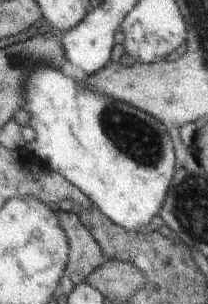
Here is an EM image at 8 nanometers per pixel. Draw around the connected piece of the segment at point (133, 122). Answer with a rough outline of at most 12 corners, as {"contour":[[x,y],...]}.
{"contour":[[58,68],[24,148],[136,233],[175,174],[168,127]]}

